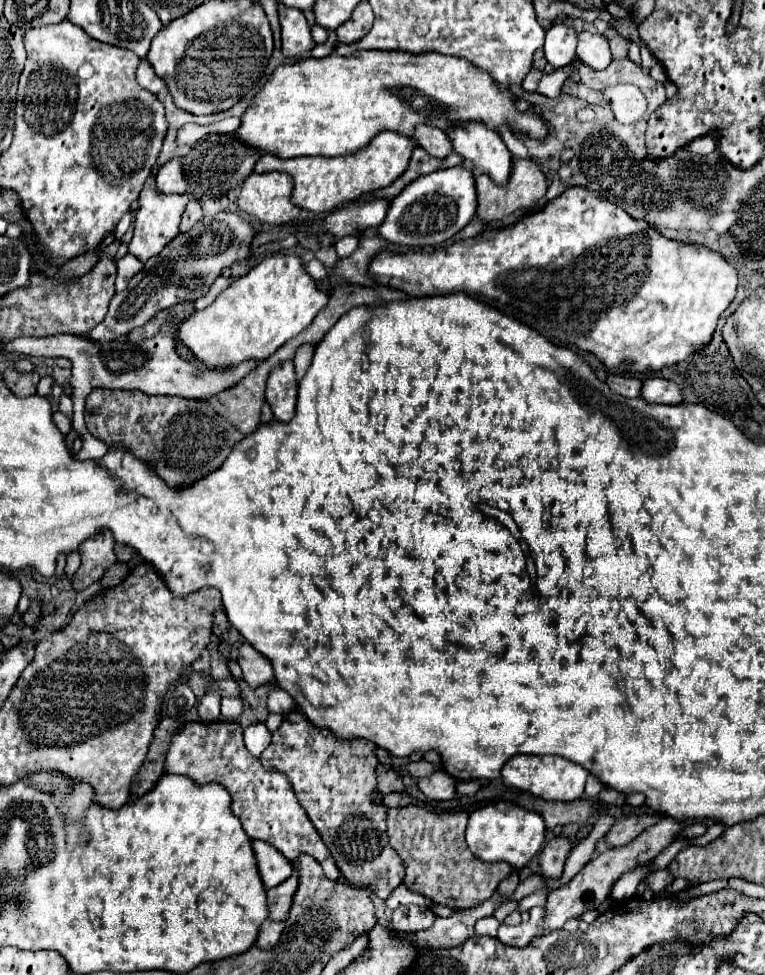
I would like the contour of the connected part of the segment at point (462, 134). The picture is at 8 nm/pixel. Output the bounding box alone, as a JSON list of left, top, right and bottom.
[446,121,512,185]

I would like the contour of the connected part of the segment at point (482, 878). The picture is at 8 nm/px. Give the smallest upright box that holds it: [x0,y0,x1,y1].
[388,805,512,911]

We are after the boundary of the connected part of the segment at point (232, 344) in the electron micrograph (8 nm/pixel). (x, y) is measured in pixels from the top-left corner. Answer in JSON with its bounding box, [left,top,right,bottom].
[178,255,328,369]

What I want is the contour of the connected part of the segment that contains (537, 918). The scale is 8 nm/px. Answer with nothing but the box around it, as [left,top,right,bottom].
[498,907,544,947]

